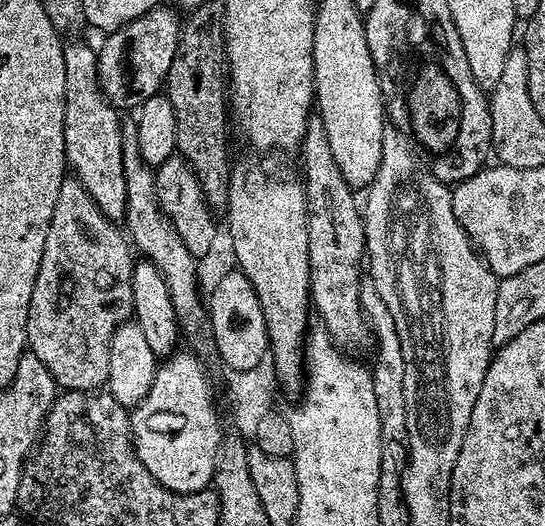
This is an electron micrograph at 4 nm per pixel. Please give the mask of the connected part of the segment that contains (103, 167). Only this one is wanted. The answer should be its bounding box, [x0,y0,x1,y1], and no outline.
[63,41,127,220]

